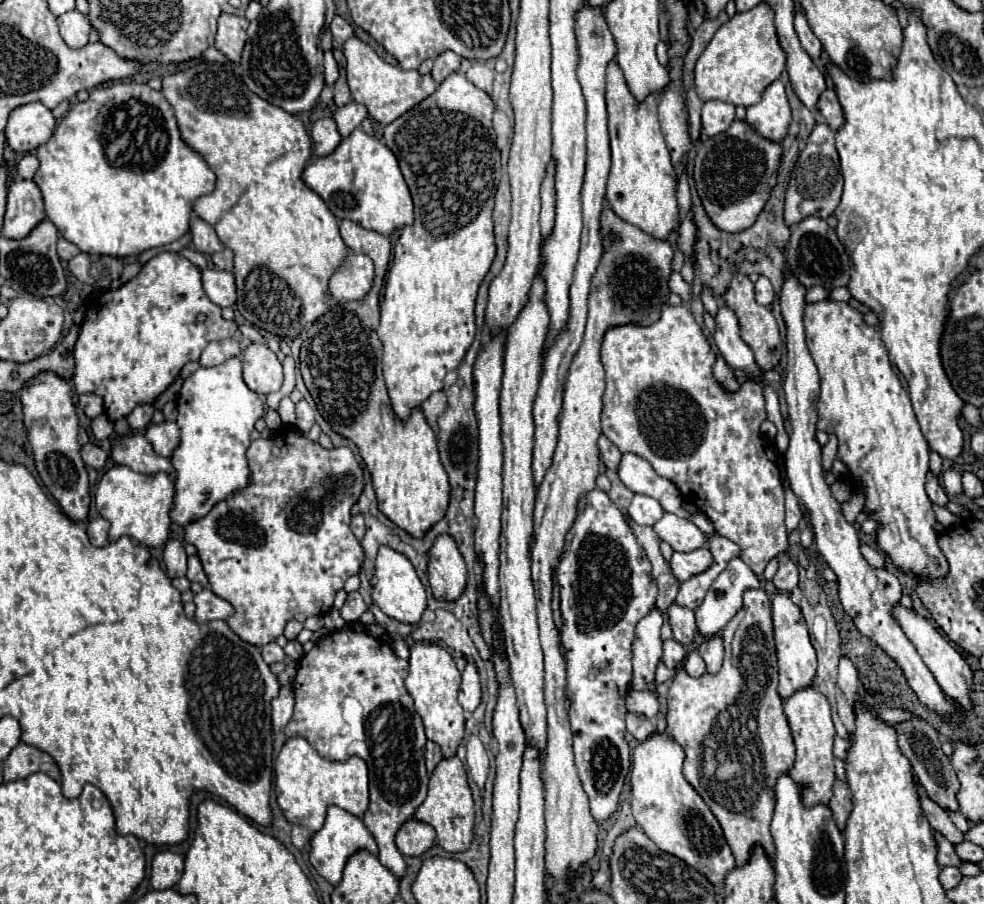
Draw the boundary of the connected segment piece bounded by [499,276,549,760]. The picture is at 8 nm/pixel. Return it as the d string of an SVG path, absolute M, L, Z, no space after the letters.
M537 276L527 306L513 322L503 360L503 388L499 400L501 414L501 442L503 442L503 516L501 516L501 568L499 568L499 598L501 598L501 624L505 632L507 658L511 664L511 678L517 692L517 708L521 726L529 746L537 748L539 760L545 758L547 746L547 712L543 696L543 650L539 644L539 626L535 610L535 590L531 580L531 536L533 536L533 402L537 396L541 374L541 346L549 314L541 306L541 278Z

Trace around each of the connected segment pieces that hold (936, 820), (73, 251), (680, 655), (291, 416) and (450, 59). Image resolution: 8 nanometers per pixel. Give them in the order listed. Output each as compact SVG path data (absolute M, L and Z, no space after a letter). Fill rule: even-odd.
M917 786L917 790L919 790L919 796L921 796L923 812L925 812L931 828L933 828L935 832L939 832L943 838L947 838L951 844L955 844L955 846L961 844L965 838L963 838L961 830L951 822L949 814L947 814L941 806L937 806L933 800L929 800L929 798L925 796L925 792L921 790L921 786Z
M59 238L59 244L57 244L57 252L59 252L61 260L71 260L71 258L73 258L73 256L77 256L81 250L79 250L75 244L67 242L65 238Z
M665 640L663 642L663 662L669 670L677 670L677 666L685 660L685 648L675 642L675 640Z
M283 398L277 412L279 412L279 416L281 416L281 420L285 424L291 424L293 426L293 422L295 422L295 404L291 402L291 398Z
M447 50L447 52L443 52L443 54L437 56L431 76L433 76L433 80L435 80L437 84L441 84L451 72L457 72L459 68L461 68L461 58L459 58L457 54L453 54L453 52Z

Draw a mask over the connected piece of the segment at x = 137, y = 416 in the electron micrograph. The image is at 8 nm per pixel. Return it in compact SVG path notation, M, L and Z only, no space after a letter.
M143 404L143 406L137 406L129 416L127 416L127 422L129 422L129 426L131 426L131 430L133 432L137 432L137 430L145 430L149 424L151 424L151 420L153 420L153 406L149 406L149 404Z

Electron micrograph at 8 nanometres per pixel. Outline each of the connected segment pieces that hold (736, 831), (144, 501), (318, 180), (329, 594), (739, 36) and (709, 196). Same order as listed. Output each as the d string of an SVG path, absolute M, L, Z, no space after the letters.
M747 590L741 610L729 620L721 636L725 644L725 658L717 674L705 672L703 676L693 678L685 670L675 672L669 688L667 734L685 750L683 776L719 820L737 866L743 868L755 846L761 846L773 862L775 844L769 824L775 808L775 784L781 774L787 774L793 768L795 746L783 712L783 700L777 694L777 658L773 644L771 602L767 594L763 590Z
M113 466L103 474L95 490L95 508L99 516L109 520L109 542L129 536L131 540L159 548L169 540L171 534L171 510L173 510L173 482L167 474L145 476L129 466Z
M357 128L349 138L343 138L339 148L333 154L309 162L307 168L303 170L303 182L325 200L329 210L339 220L349 218L349 220L361 224L363 228L379 232L383 236L389 236L393 230L401 230L401 228L413 224L413 200L411 200L409 188L403 180L403 174L399 170L395 154L377 138L365 134L361 128Z
M285 426L279 434L275 434L273 438L259 438L259 440L253 440L251 446L247 448L247 462L249 462L249 472L251 472L251 480L249 480L249 486L247 488L241 488L237 490L233 496L227 496L225 500L217 502L213 506L213 510L187 524L185 526L185 542L191 542L195 548L197 548L197 554L201 558L201 564L203 564L203 570L209 578L209 588L219 596L219 598L225 598L233 608L235 608L235 614L227 620L229 628L245 642L253 644L253 646L265 646L269 642L273 642L277 636L283 636L283 630L285 630L285 624L289 620L299 620L299 622L305 622L309 616L321 616L325 612L329 612L333 608L333 598L335 594L343 588L345 580L353 574L357 574L361 570L361 564L363 564L363 548L359 544L359 540L353 536L351 528L349 528L349 520L351 520L351 506L357 502L357 498L361 496L363 492L363 470L359 468L353 452L349 448L331 448L331 450L325 450L321 448L319 444L311 444L297 428L289 428Z
M767 2L753 10L735 14L725 22L703 50L695 64L695 92L701 100L725 100L735 106L757 104L765 88L785 70L785 50L779 44L773 24L773 8Z
M735 120L729 130L707 138L701 144L695 156L693 180L705 210L717 228L741 232L757 220L775 186L781 150L779 142L763 138L745 120Z

